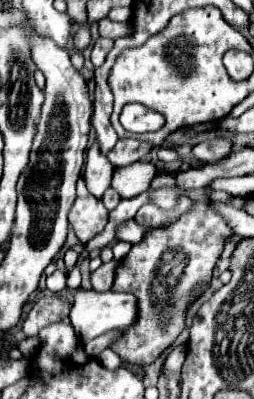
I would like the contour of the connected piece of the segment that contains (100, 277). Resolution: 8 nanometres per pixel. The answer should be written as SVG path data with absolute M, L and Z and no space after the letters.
M109 261L109 263L103 263L97 271L91 273L91 283L93 283L93 289L95 291L109 291L113 287L113 279L115 279L115 269L117 269L117 261Z

